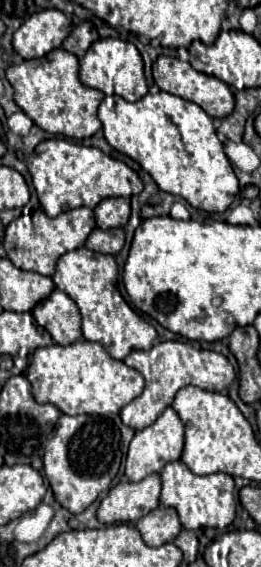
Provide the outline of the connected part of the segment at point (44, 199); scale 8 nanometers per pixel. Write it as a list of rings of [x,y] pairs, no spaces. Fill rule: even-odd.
[[[63,138],[43,140],[27,160],[27,168],[37,190],[39,202],[49,216],[87,206],[95,208],[103,198],[123,196],[129,198],[143,190],[143,182],[125,162],[103,154],[99,148],[71,144]]]

